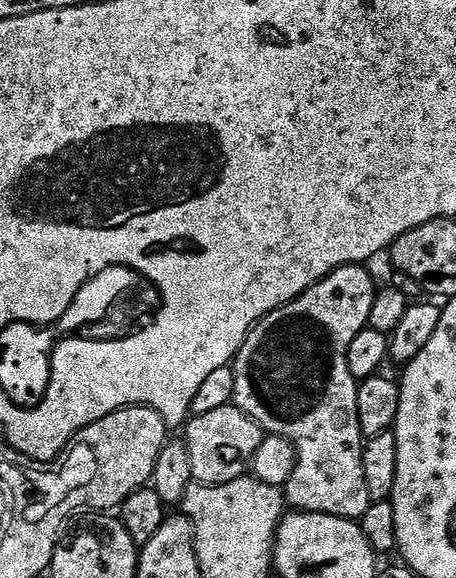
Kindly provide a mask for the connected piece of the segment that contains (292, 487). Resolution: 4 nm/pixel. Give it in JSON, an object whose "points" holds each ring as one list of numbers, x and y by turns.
{"points":[[348,264,345,268,337,268,330,276,320,280,318,284,313,284,301,296,296,296,290,304,284,304,282,308,277,308,273,312,267,313,249,331,249,337,243,342,243,346,236,354,231,365,235,374,235,394,233,404,242,412,247,414,261,428,262,433,270,436,282,436,284,440,290,440,293,449,297,452,297,465,291,474,291,478,283,489,285,493,285,503,290,509,299,512,318,512,328,516,341,516,345,520,360,521,371,503,367,494,367,482,363,478,363,437,359,426,359,402,357,401,358,380,353,377,351,370,347,366,347,350,354,340,355,334,359,334,368,325,371,318,371,306,375,302,379,288,373,285,373,276,368,272,368,267,359,264]]}

